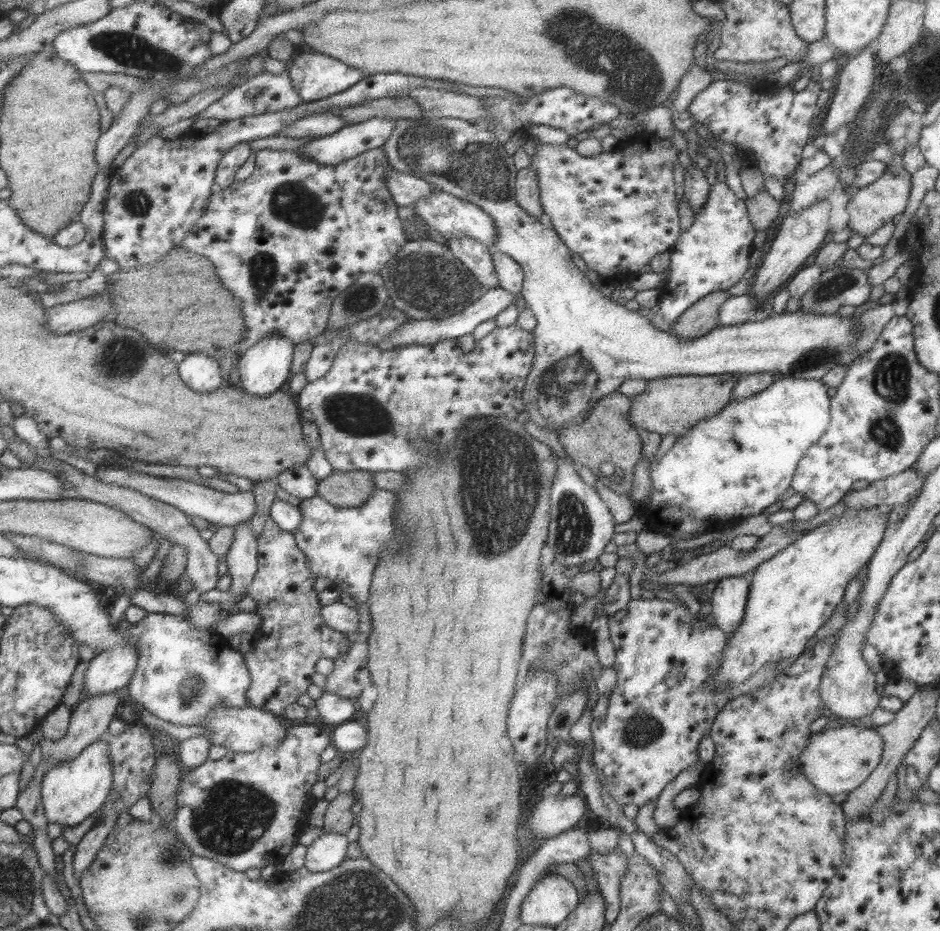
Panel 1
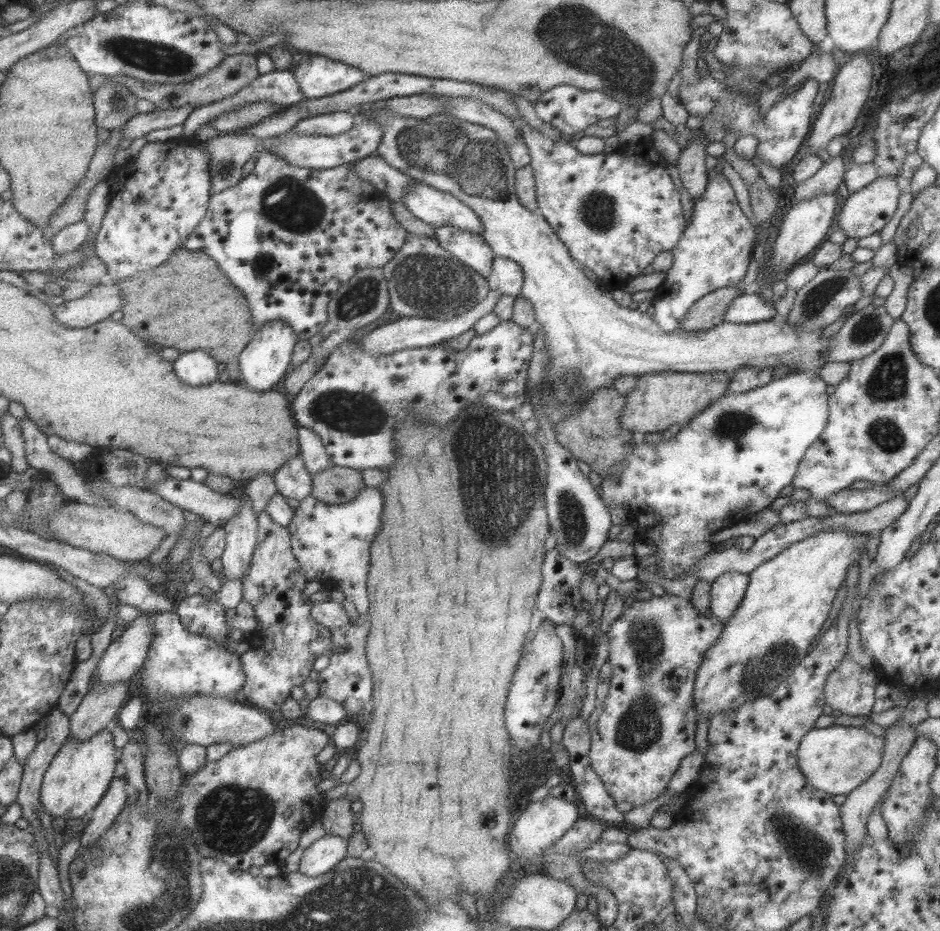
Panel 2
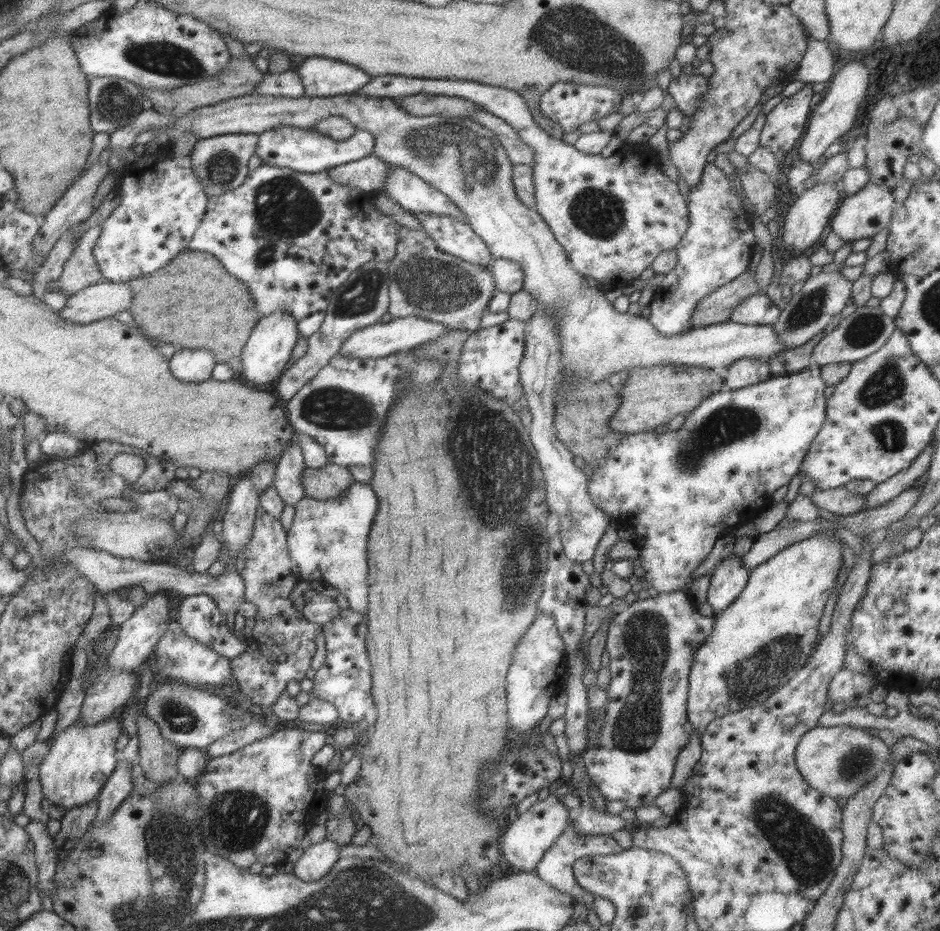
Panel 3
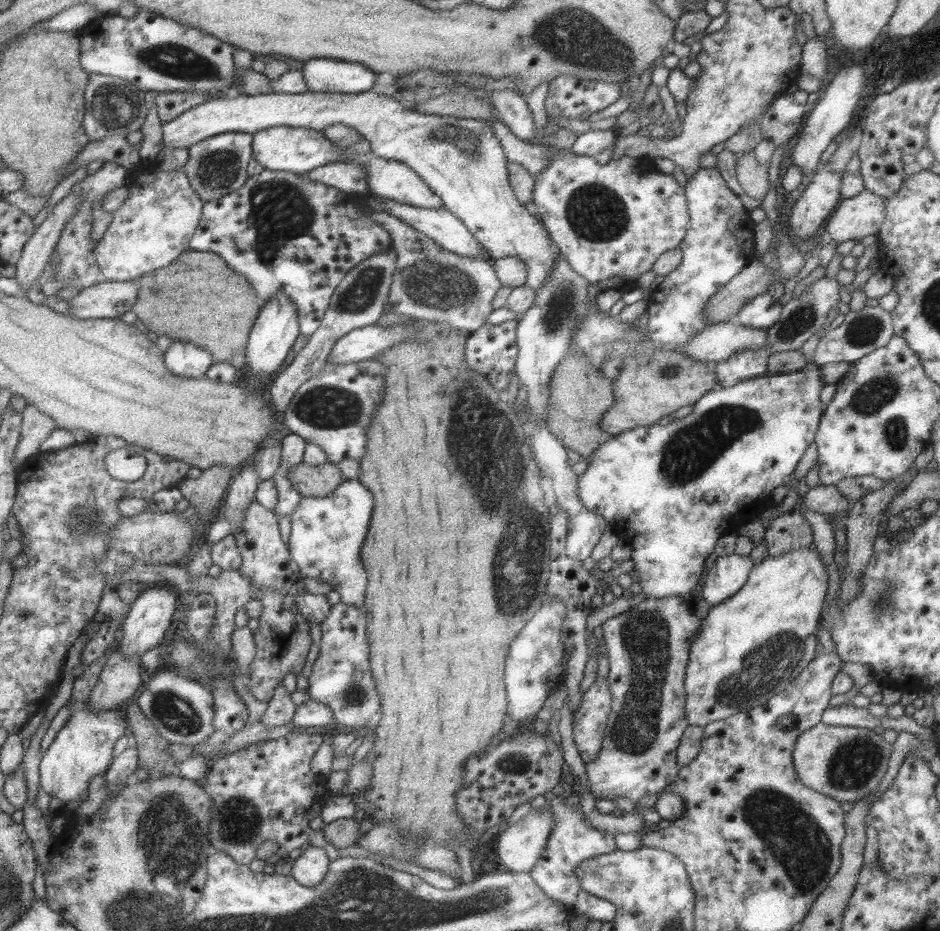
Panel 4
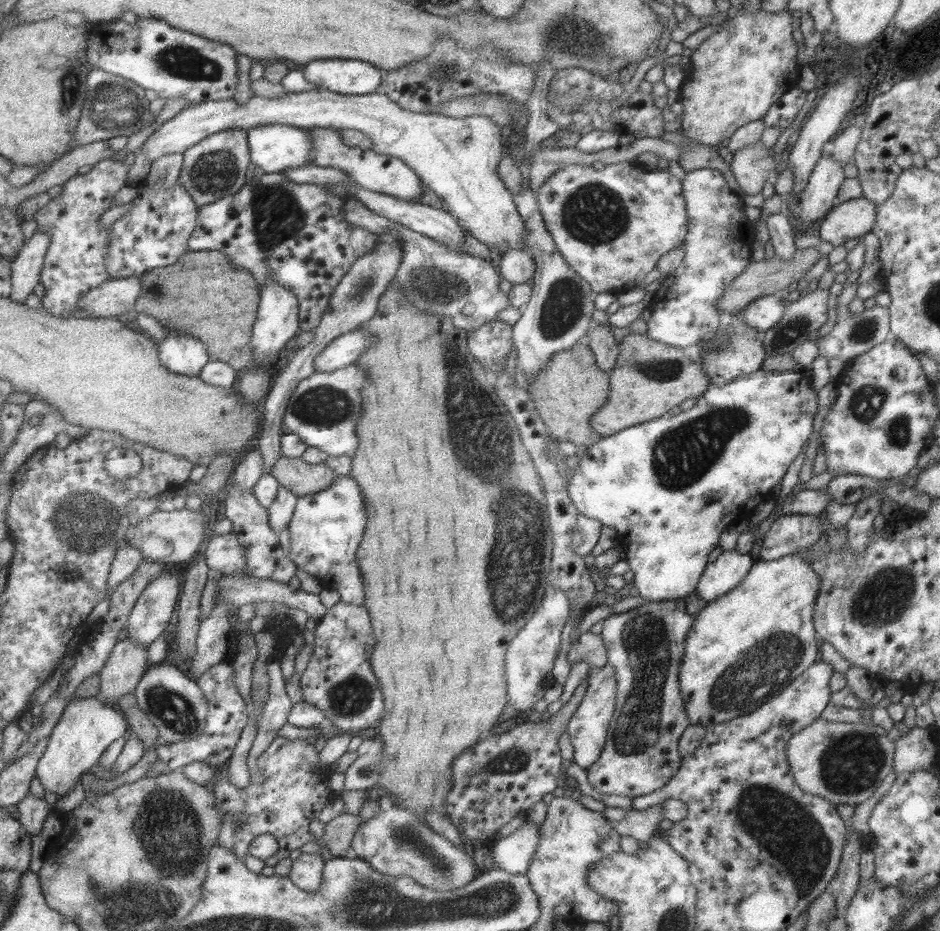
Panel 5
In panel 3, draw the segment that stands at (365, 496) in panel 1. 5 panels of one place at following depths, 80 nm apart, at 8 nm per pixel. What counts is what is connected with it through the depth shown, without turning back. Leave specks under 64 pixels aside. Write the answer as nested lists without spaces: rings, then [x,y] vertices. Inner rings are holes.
[[[327,463],[319,468],[303,467],[300,485],[305,497],[314,500],[333,500],[353,482],[346,466]]]

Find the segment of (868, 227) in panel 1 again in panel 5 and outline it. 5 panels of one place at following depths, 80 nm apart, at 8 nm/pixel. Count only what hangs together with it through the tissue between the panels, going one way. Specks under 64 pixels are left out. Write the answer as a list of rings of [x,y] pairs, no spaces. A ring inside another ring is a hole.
[[[862,196],[853,200],[846,200],[835,204],[829,212],[820,220],[818,236],[823,242],[829,242],[833,247],[847,243],[850,238],[863,236],[870,230],[873,221],[876,219],[876,205]]]

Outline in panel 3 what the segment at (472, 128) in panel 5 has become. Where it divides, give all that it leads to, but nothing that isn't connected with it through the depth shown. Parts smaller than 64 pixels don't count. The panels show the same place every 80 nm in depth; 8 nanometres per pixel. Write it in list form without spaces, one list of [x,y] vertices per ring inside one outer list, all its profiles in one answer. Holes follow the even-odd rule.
[[[241,95],[225,99],[215,104],[193,109],[183,116],[177,117],[165,126],[168,133],[190,132],[196,140],[220,134],[261,134],[274,126],[289,125],[301,129],[314,128],[315,123],[328,116],[340,116],[347,119],[356,130],[366,130],[374,140],[372,155],[387,165],[406,168],[429,186],[442,192],[458,208],[464,222],[485,243],[490,255],[517,262],[524,274],[522,288],[543,305],[556,318],[556,327],[560,340],[561,367],[560,380],[571,378],[577,384],[583,382],[601,382],[609,374],[619,370],[631,370],[635,366],[649,368],[655,364],[681,364],[695,368],[709,368],[724,371],[729,364],[755,358],[761,362],[769,362],[772,356],[784,351],[784,344],[772,331],[771,324],[753,325],[733,321],[713,322],[704,327],[691,327],[681,334],[661,336],[653,325],[639,314],[621,314],[603,297],[605,290],[600,287],[587,287],[585,278],[570,267],[566,251],[557,244],[553,233],[545,221],[533,208],[525,206],[518,198],[512,183],[512,165],[507,159],[504,148],[498,138],[477,121],[465,117],[442,117],[439,115],[413,116],[405,112],[390,98],[368,97],[367,95],[331,95],[309,96],[297,98],[284,96]]]

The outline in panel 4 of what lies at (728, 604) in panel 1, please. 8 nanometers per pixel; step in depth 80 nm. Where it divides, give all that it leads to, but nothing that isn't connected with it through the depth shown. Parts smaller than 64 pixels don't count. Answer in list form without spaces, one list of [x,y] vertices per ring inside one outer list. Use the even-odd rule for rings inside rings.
[[[734,552],[717,556],[713,566],[702,575],[700,597],[711,606],[733,596],[747,580],[752,564]]]

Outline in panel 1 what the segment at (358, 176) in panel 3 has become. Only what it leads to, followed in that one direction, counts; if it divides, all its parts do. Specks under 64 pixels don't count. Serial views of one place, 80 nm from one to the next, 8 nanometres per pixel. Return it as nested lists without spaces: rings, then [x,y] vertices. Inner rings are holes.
[[[389,167],[384,174],[384,183],[389,191],[390,198],[398,206],[409,206],[418,198],[427,196],[433,191],[439,191],[435,186]]]

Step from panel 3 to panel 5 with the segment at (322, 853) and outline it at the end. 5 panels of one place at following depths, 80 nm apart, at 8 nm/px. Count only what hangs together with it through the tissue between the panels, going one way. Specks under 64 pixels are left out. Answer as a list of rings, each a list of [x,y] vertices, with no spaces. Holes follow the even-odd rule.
[[[302,853],[292,861],[292,866],[287,879],[305,892],[315,892],[321,885],[324,858],[322,855],[311,855]]]

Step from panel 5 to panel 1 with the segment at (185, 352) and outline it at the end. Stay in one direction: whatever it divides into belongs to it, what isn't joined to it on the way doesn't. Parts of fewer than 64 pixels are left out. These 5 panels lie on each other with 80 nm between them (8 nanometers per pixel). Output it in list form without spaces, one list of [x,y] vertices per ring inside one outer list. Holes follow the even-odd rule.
[[[187,354],[177,364],[177,372],[181,380],[197,392],[211,392],[225,384],[218,362],[203,354]]]

